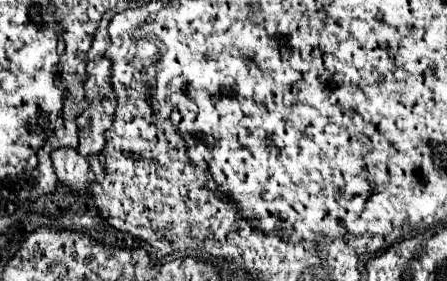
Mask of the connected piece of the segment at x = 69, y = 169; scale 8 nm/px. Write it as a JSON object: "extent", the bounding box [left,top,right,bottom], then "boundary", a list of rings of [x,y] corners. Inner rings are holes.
{"extent":[51,147,93,187],"boundary":[[[61,147],[51,153],[53,167],[59,177],[59,181],[75,187],[83,187],[93,177],[93,171],[89,169],[89,159],[83,157],[73,147]]]}

